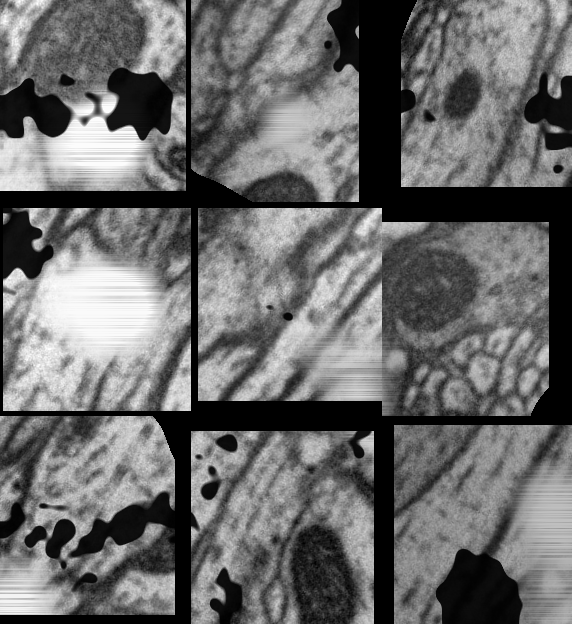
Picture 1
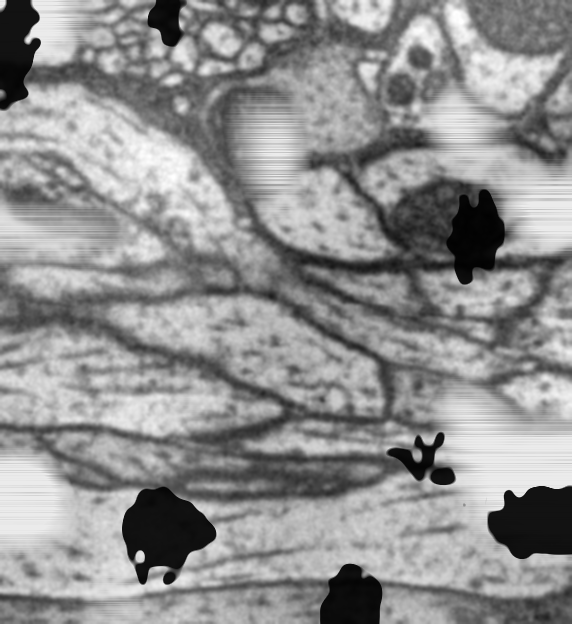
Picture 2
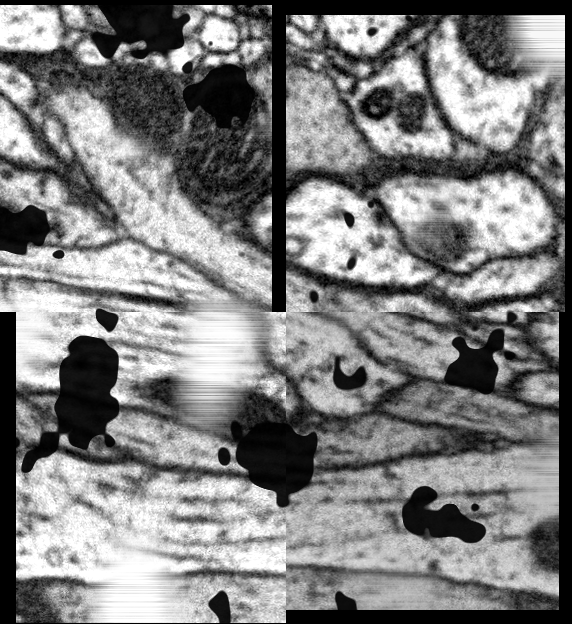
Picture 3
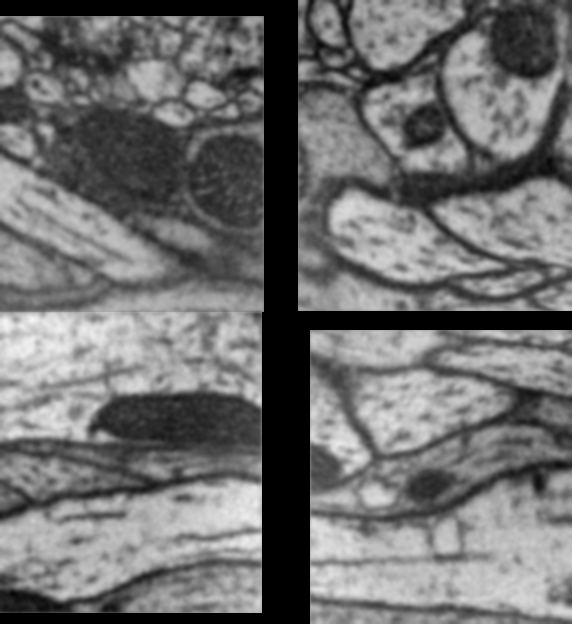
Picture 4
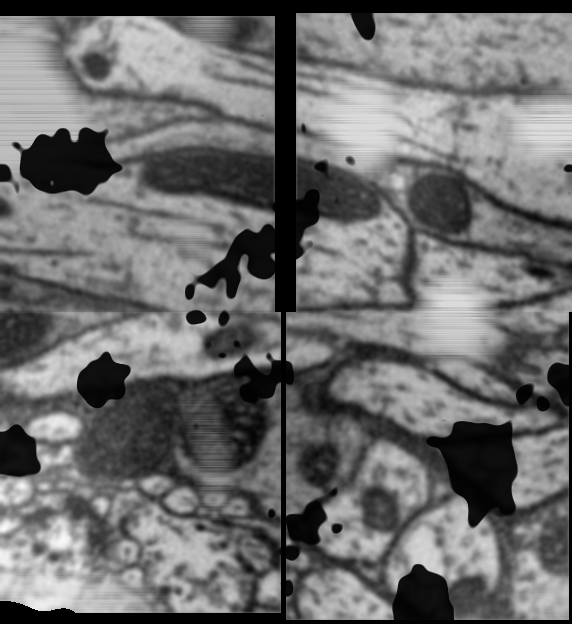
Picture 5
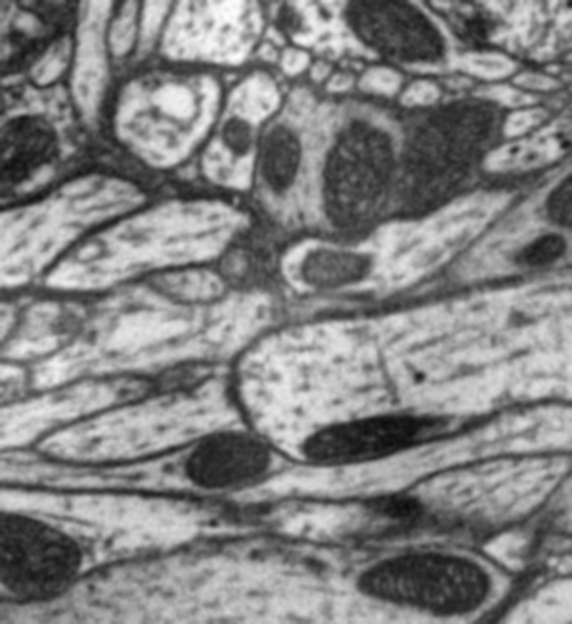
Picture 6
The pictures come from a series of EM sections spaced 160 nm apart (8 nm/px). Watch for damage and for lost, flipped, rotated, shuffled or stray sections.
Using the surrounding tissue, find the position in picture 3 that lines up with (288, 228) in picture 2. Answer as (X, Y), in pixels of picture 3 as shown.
(250, 223)

